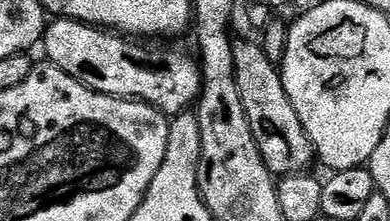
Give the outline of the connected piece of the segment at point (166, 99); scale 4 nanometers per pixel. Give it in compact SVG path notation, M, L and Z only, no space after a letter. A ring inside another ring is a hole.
M59 17L47 24L40 45L46 48L45 60L49 64L60 67L84 87L104 95L143 101L167 115L187 112L202 92L199 62L162 39L127 39L117 31Z

